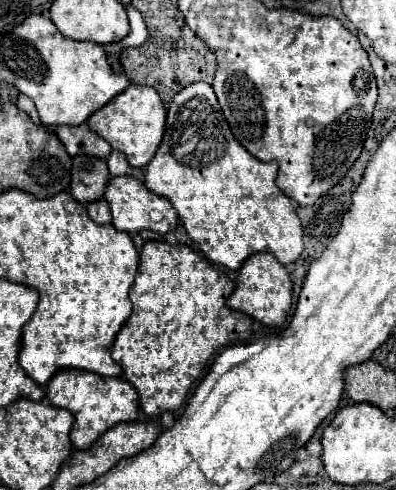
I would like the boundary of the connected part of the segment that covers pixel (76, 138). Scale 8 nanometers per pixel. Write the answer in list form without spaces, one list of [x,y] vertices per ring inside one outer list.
[[[87,123],[77,125],[77,127],[61,125],[61,127],[55,129],[55,133],[57,133],[57,137],[61,139],[61,143],[65,145],[65,149],[67,149],[67,153],[71,157],[83,153],[83,155],[93,155],[93,157],[107,159],[109,153],[113,151],[111,145],[105,139],[97,137],[97,133],[91,131]]]

